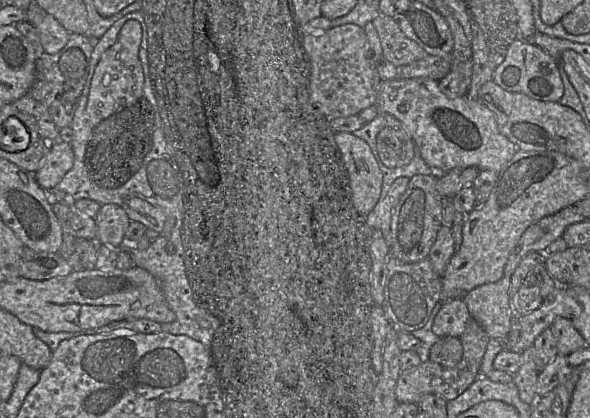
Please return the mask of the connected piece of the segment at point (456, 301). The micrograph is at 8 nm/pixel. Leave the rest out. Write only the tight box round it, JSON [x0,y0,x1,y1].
[432,297,472,337]

